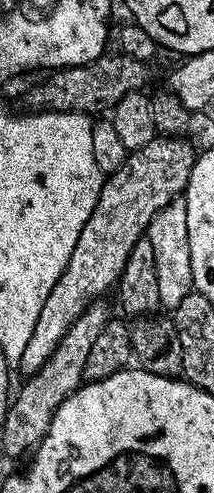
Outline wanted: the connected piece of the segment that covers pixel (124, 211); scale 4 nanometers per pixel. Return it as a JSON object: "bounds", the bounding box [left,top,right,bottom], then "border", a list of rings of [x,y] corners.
{"bounds":[16,136,196,378],"border":[[[155,136],[148,147],[127,152],[126,162],[103,180],[96,207],[88,223],[84,223],[84,231],[80,231],[80,239],[76,239],[76,247],[72,247],[72,255],[56,287],[48,291],[48,299],[44,299],[44,307],[40,307],[40,315],[36,318],[36,331],[32,331],[24,355],[16,362],[17,372],[19,369],[23,378],[38,373],[40,367],[48,363],[52,351],[56,351],[60,339],[68,335],[68,327],[84,315],[92,301],[105,298],[105,293],[117,286],[124,263],[128,263],[128,254],[141,237],[147,236],[152,219],[175,197],[185,194],[196,149],[182,140],[186,139]]]}

